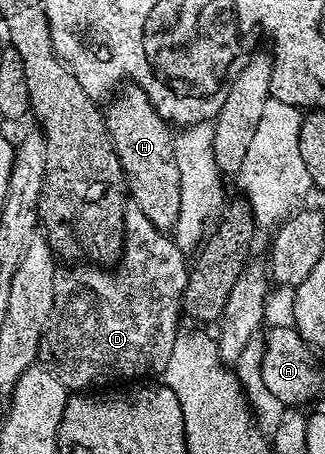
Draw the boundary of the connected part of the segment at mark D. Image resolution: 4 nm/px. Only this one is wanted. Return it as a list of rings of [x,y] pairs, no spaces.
[[[129,205],[124,209],[124,252],[119,263],[111,269],[99,265],[64,266],[54,277],[54,309],[40,342],[39,358],[43,366],[69,389],[92,389],[95,383],[111,384],[108,383],[111,379],[136,381],[139,375],[159,376],[164,372],[181,330],[184,290],[190,270],[189,260],[177,247],[175,238],[157,229],[142,209]]]

